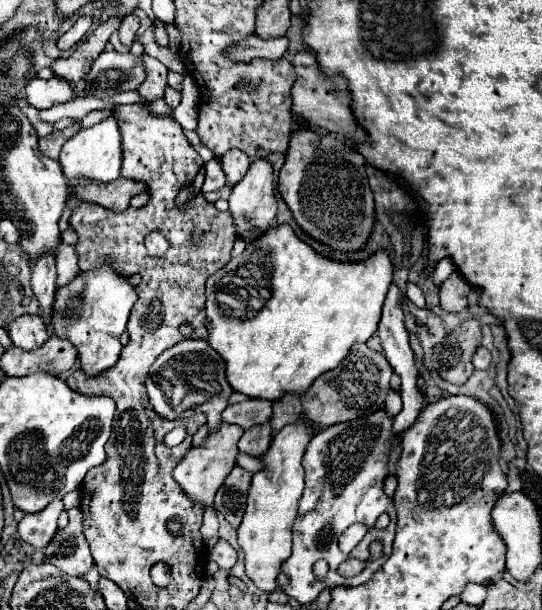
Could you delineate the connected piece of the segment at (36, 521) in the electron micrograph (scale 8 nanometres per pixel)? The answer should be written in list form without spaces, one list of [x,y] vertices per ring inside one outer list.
[[[53,500],[53,504],[49,504],[45,510],[35,514],[25,514],[17,526],[19,536],[35,548],[45,548],[57,532],[57,518],[63,510],[65,510],[63,502]]]

